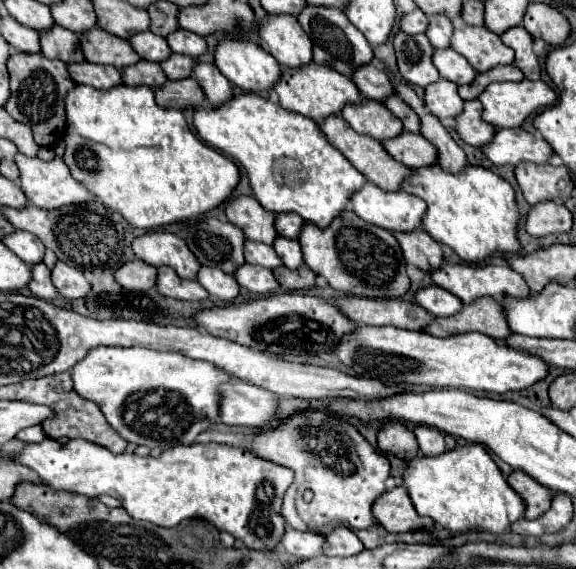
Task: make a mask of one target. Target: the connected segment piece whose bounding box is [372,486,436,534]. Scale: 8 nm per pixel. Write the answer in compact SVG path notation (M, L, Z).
M396 486L390 492L384 492L374 502L376 520L392 534L414 532L414 530L434 530L434 522L430 518L418 516L408 492L402 486Z

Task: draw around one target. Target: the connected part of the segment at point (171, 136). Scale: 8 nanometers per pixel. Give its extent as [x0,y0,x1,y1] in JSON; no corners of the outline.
[64,86,240,230]

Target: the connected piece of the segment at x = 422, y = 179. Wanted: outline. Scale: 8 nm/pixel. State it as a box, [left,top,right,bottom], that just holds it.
[404,164,522,264]

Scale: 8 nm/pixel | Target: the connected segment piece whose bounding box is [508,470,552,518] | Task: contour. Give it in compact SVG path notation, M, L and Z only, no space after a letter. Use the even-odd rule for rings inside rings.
M516 470L508 476L508 484L526 500L526 518L538 518L552 504L552 490L538 484L528 474Z

